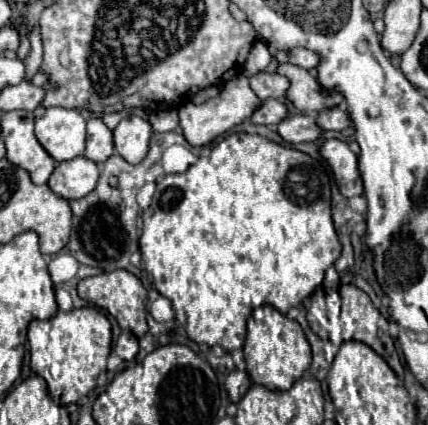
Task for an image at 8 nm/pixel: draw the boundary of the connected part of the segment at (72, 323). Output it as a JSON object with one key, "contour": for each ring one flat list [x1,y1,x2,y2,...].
{"contour":[[94,307,72,309,68,313,58,311,52,319,34,319,30,323,28,343,32,371,46,379,49,395,58,405,70,405,92,391,98,375,106,371,106,359,112,345,110,321]]}

